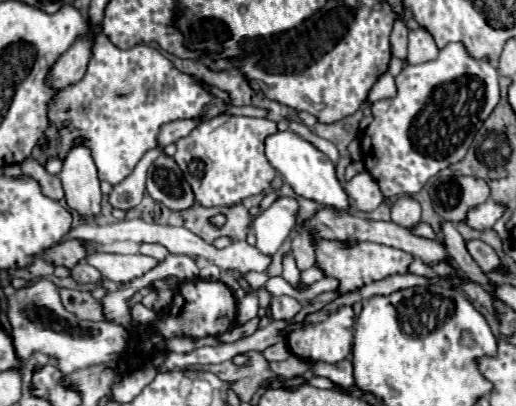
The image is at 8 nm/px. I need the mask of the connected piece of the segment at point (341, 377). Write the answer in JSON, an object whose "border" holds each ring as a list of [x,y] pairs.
{"border":[[[349,359],[339,361],[335,365],[331,365],[331,363],[313,363],[311,371],[319,377],[331,379],[335,385],[339,385],[343,389],[349,389],[353,385],[353,365],[351,365]]]}

